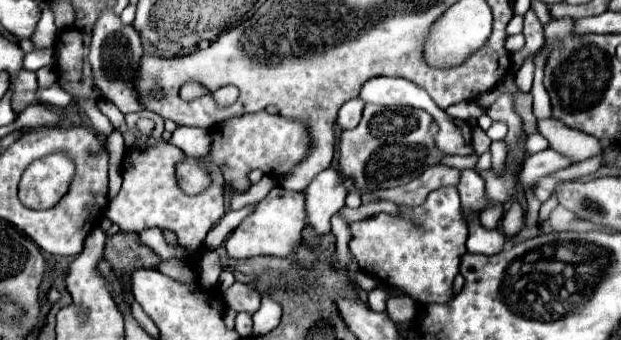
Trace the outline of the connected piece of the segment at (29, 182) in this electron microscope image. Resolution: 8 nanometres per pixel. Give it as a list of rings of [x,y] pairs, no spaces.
[[[64,153],[36,159],[22,175],[20,201],[30,209],[50,209],[68,191],[74,177],[74,163]]]

